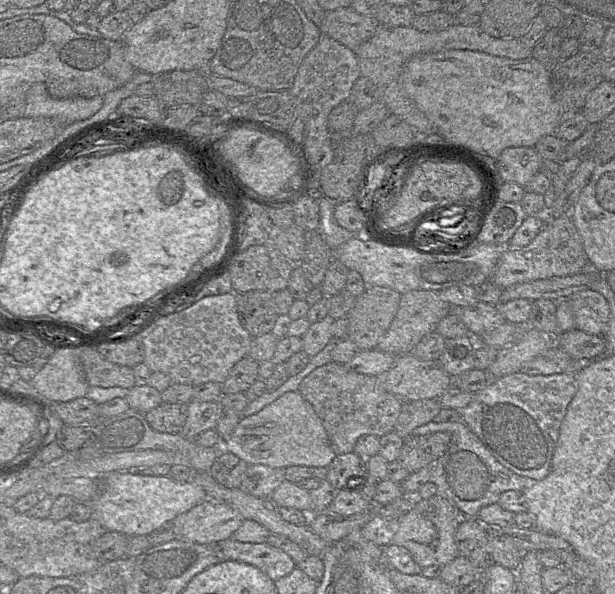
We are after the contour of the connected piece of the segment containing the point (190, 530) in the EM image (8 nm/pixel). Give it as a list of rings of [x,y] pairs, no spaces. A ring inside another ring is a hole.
[[[204,500],[172,521],[175,539],[217,544],[230,539],[244,518],[228,505]]]

